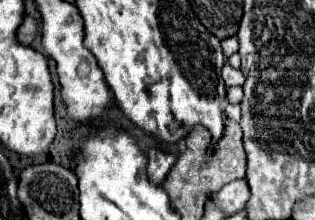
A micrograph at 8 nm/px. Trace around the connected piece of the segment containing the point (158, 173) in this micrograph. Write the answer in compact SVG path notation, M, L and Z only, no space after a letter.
M149 150L147 152L147 176L151 178L153 184L161 184L171 168L171 164L175 162L173 154L165 154L161 150Z

